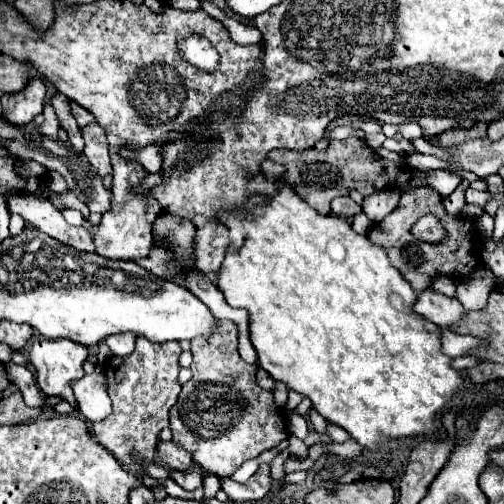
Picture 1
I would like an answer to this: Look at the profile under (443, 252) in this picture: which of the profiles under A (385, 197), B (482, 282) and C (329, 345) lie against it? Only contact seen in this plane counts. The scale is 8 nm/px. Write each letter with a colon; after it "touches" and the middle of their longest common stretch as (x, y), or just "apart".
A: touches (391, 212)
B: touches (471, 274)
C: touches (393, 264)

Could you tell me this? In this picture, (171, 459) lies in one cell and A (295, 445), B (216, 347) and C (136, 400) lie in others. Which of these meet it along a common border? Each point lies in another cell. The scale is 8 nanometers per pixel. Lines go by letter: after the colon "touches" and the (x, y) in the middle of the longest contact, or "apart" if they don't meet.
A: apart
B: touches (183, 448)
C: touches (156, 450)

